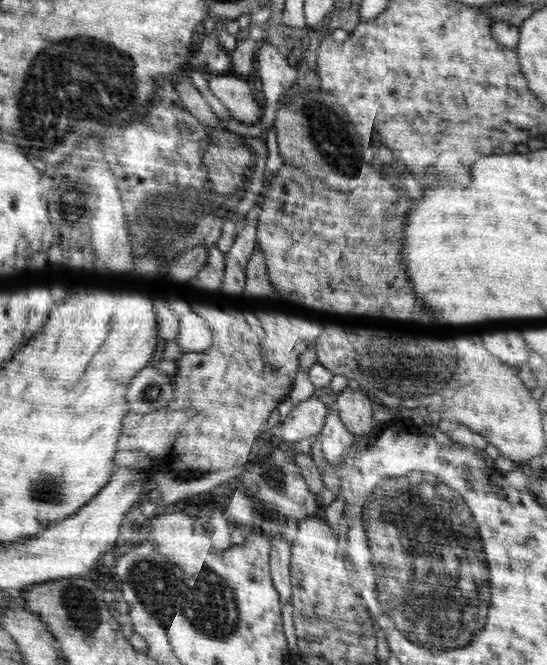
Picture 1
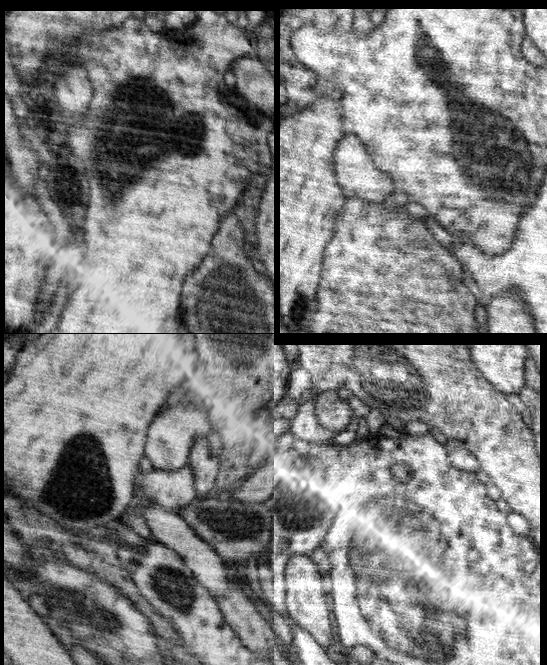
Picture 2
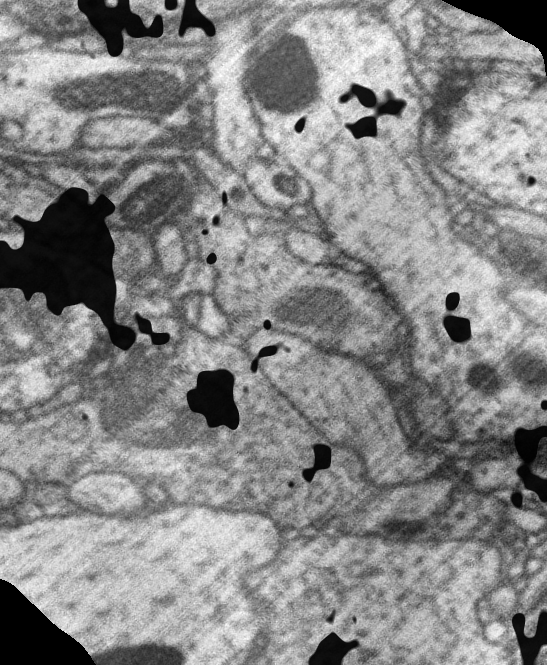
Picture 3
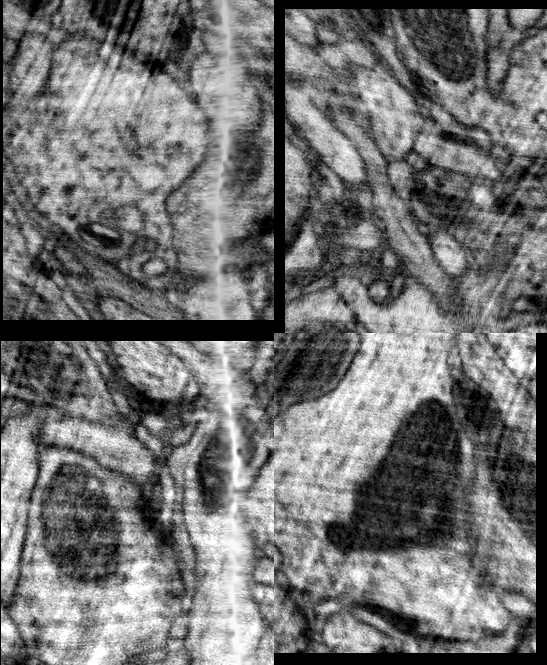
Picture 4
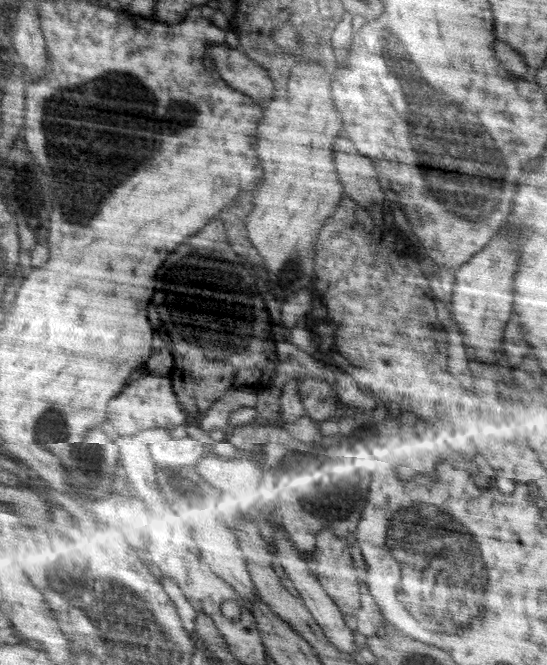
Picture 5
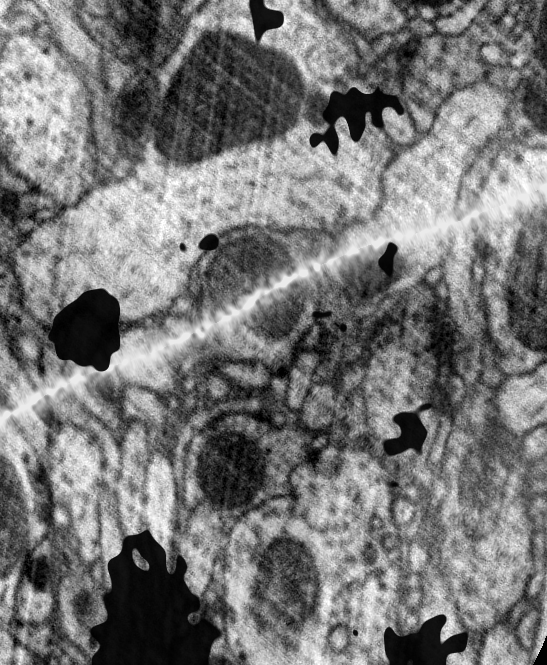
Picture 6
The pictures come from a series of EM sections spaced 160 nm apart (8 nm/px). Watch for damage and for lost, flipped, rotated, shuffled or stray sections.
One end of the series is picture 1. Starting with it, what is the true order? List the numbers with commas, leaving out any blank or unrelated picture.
1, 3, 2, 5, 6, 4

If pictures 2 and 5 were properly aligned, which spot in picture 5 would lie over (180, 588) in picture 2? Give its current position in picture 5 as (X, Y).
(189, 565)

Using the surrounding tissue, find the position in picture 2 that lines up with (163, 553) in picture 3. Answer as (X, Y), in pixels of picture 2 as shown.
(526, 292)

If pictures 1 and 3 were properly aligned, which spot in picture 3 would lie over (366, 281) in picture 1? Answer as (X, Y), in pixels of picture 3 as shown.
(274, 454)

